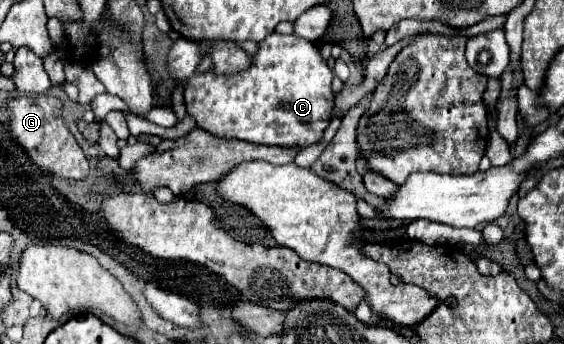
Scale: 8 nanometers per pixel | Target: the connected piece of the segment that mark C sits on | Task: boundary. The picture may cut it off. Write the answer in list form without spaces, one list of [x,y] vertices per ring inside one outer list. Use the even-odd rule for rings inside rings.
[[[272,33],[272,35],[268,35],[266,39],[262,39],[262,41],[258,43],[258,53],[252,57],[250,67],[244,69],[244,71],[232,73],[232,75],[218,75],[212,67],[210,67],[208,71],[204,71],[204,73],[198,73],[198,65],[200,65],[200,61],[202,61],[202,57],[204,57],[204,55],[200,53],[198,43],[188,41],[188,39],[184,39],[184,37],[180,37],[180,39],[172,45],[172,49],[168,51],[168,57],[166,57],[166,59],[168,59],[168,71],[170,71],[172,79],[174,79],[176,83],[180,83],[180,81],[184,83],[184,105],[186,105],[186,111],[188,111],[188,115],[196,121],[196,125],[198,125],[200,129],[212,133],[214,137],[222,137],[222,139],[238,139],[238,141],[248,141],[248,143],[258,143],[258,145],[274,145],[274,147],[300,147],[300,149],[304,149],[304,147],[318,145],[318,143],[324,139],[324,131],[326,131],[326,127],[330,125],[330,117],[332,117],[332,109],[334,109],[334,93],[332,93],[332,87],[330,87],[330,83],[332,83],[332,71],[330,71],[330,67],[326,65],[324,57],[322,57],[322,53],[320,53],[318,43],[306,41],[306,39],[296,37],[296,35]]]

